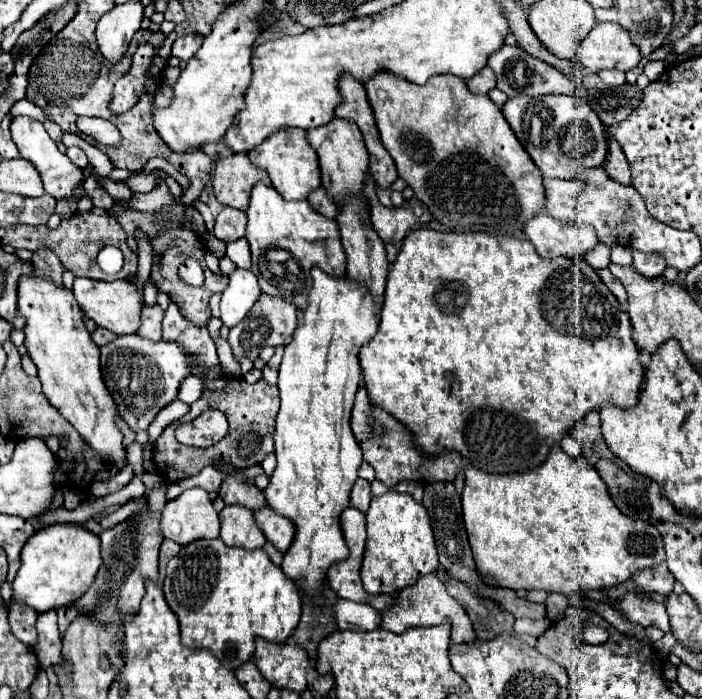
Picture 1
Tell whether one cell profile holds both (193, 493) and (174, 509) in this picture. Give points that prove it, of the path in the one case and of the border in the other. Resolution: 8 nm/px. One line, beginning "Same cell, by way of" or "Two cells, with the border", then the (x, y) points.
Same cell, by way of (183, 502)

